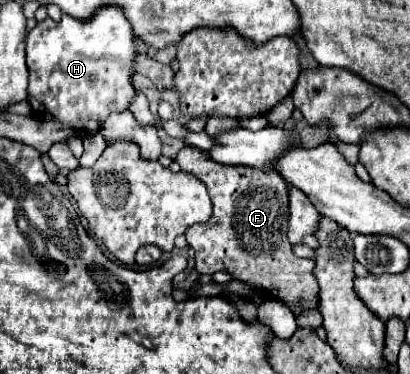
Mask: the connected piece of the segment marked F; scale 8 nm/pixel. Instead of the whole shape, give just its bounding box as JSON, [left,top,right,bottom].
[176,146,314,316]

